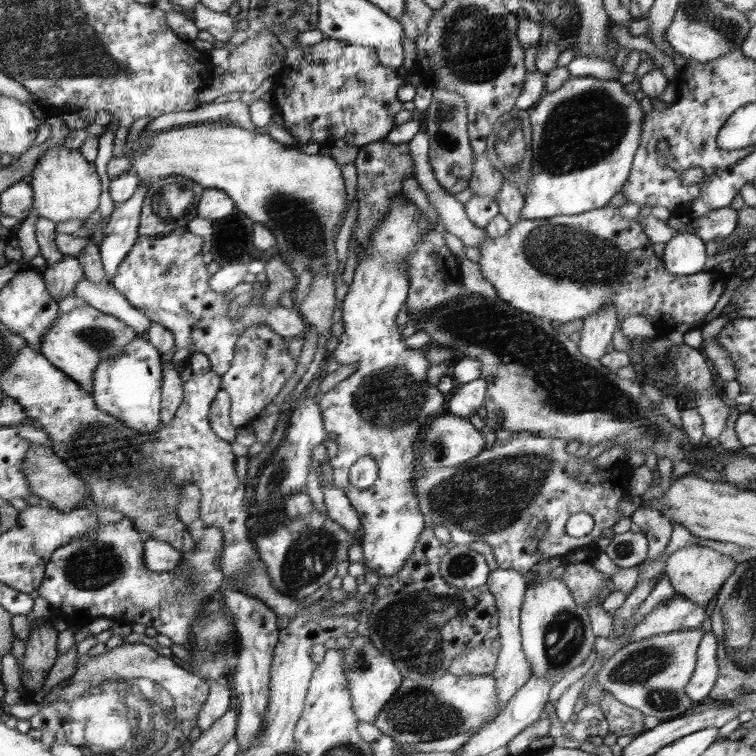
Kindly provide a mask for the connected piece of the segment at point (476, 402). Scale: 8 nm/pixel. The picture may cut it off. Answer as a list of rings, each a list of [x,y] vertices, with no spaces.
[[[478,378],[476,380],[459,385],[452,392],[452,396],[447,398],[447,411],[450,414],[469,417],[476,415],[480,406],[486,403],[488,390],[488,380]]]

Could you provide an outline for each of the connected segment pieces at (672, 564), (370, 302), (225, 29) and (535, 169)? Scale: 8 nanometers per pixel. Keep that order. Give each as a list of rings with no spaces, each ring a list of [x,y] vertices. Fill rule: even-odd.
[[[690,544],[680,548],[667,560],[663,568],[665,577],[670,579],[676,595],[684,596],[699,606],[707,606],[708,602],[718,596],[722,587],[735,572],[737,563],[730,555],[718,553],[715,549],[699,544]]]
[[[397,196],[395,200],[391,200],[390,212],[387,212],[387,215],[380,220],[380,224],[376,227],[376,230],[372,230],[372,235],[368,237],[368,252],[370,252],[370,257],[362,259],[362,261],[357,264],[353,281],[349,285],[348,292],[342,300],[342,320],[344,323],[343,339],[340,340],[338,347],[332,352],[332,356],[328,357],[335,358],[341,365],[356,365],[356,372],[348,376],[346,380],[339,382],[334,388],[324,393],[324,395],[320,396],[318,402],[318,405],[320,405],[320,409],[322,409],[323,412],[323,423],[326,425],[327,430],[327,438],[324,439],[323,444],[326,446],[326,450],[328,450],[328,459],[326,460],[326,463],[330,464],[333,469],[333,483],[336,487],[344,490],[344,494],[350,499],[350,503],[352,503],[352,506],[356,509],[356,512],[358,512],[363,528],[363,541],[361,542],[361,546],[364,551],[362,552],[364,555],[364,565],[366,564],[368,568],[372,569],[372,572],[376,572],[380,579],[398,575],[403,571],[404,566],[409,562],[411,555],[415,552],[416,546],[419,543],[419,536],[422,534],[424,528],[428,526],[428,520],[423,516],[423,511],[421,510],[419,502],[419,493],[416,492],[415,486],[416,475],[419,474],[420,468],[417,444],[419,444],[421,434],[423,434],[428,423],[432,422],[432,419],[436,418],[436,415],[445,412],[444,402],[446,402],[446,398],[444,393],[440,392],[437,386],[428,384],[427,374],[430,362],[428,362],[428,357],[425,356],[425,350],[428,347],[423,347],[418,350],[406,348],[404,343],[405,338],[402,336],[401,330],[396,324],[396,315],[402,310],[404,303],[407,302],[407,296],[410,294],[411,290],[411,277],[408,276],[408,256],[411,256],[412,252],[416,252],[416,248],[423,242],[424,234],[428,234],[430,226],[436,227],[436,225],[432,224],[425,214],[420,211],[416,207],[416,204],[410,199],[403,198],[403,196]],[[366,455],[370,455],[378,461],[379,479],[376,480],[369,489],[362,490],[351,484],[350,470],[356,460],[363,458],[363,456]]]
[[[198,1],[192,9],[192,20],[199,30],[208,30],[215,40],[228,42],[234,32],[234,18],[228,12],[216,12]]]
[[[590,76],[572,77],[564,84],[564,87],[558,88],[555,92],[545,93],[543,98],[528,111],[529,122],[531,123],[531,144],[532,161],[530,178],[528,178],[528,194],[524,198],[524,207],[521,211],[521,218],[525,220],[548,219],[556,216],[575,216],[600,209],[610,202],[610,198],[620,190],[620,186],[627,184],[631,176],[630,166],[634,166],[632,160],[635,160],[634,154],[639,151],[642,136],[642,112],[640,104],[632,98],[630,94],[624,91],[624,85],[618,80],[597,80]]]

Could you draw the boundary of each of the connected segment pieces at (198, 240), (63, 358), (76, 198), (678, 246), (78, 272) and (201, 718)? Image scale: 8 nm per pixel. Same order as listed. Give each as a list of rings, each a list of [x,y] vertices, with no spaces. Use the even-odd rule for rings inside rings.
[[[186,224],[180,225],[167,235],[155,237],[139,235],[135,246],[120,264],[111,283],[134,308],[146,314],[150,322],[158,322],[166,329],[170,329],[177,349],[190,349],[191,355],[200,352],[206,355],[210,360],[211,370],[223,377],[231,368],[239,338],[228,316],[228,298],[224,298],[224,295],[229,295],[230,290],[215,292],[211,288],[210,274],[206,270],[208,266],[202,262],[202,244],[204,244],[202,236],[194,236]]]
[[[84,303],[70,312],[60,314],[59,320],[51,330],[48,330],[47,336],[37,349],[56,368],[78,382],[82,389],[92,392],[94,369],[98,363],[119,354],[121,349],[136,335],[132,327],[122,320]]]
[[[62,144],[48,148],[36,162],[31,175],[29,184],[34,190],[33,209],[37,211],[38,216],[57,224],[72,218],[88,218],[98,208],[98,196],[102,192],[100,178],[92,162],[84,158],[78,149],[72,150]]]
[[[680,231],[665,244],[662,260],[668,272],[678,276],[695,275],[704,268],[706,250],[704,240],[696,233]]]
[[[64,255],[56,265],[42,267],[42,270],[47,291],[58,303],[75,294],[76,286],[84,276],[83,265],[74,255]]]
[[[209,682],[209,694],[198,713],[198,728],[208,730],[233,703],[234,695],[229,685]]]

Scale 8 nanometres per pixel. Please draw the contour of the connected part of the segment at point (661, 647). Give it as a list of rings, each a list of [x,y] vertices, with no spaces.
[[[695,629],[630,641],[608,659],[593,684],[602,686],[615,700],[660,721],[687,714],[696,702],[687,696],[685,689],[698,666],[699,644],[705,635],[704,630]]]

